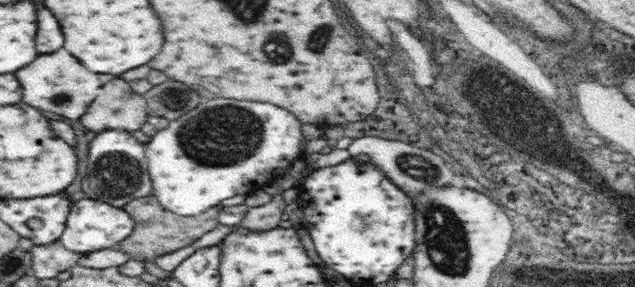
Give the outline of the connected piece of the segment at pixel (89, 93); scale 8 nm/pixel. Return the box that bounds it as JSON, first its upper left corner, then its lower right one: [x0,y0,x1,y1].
[17,49,111,119]

